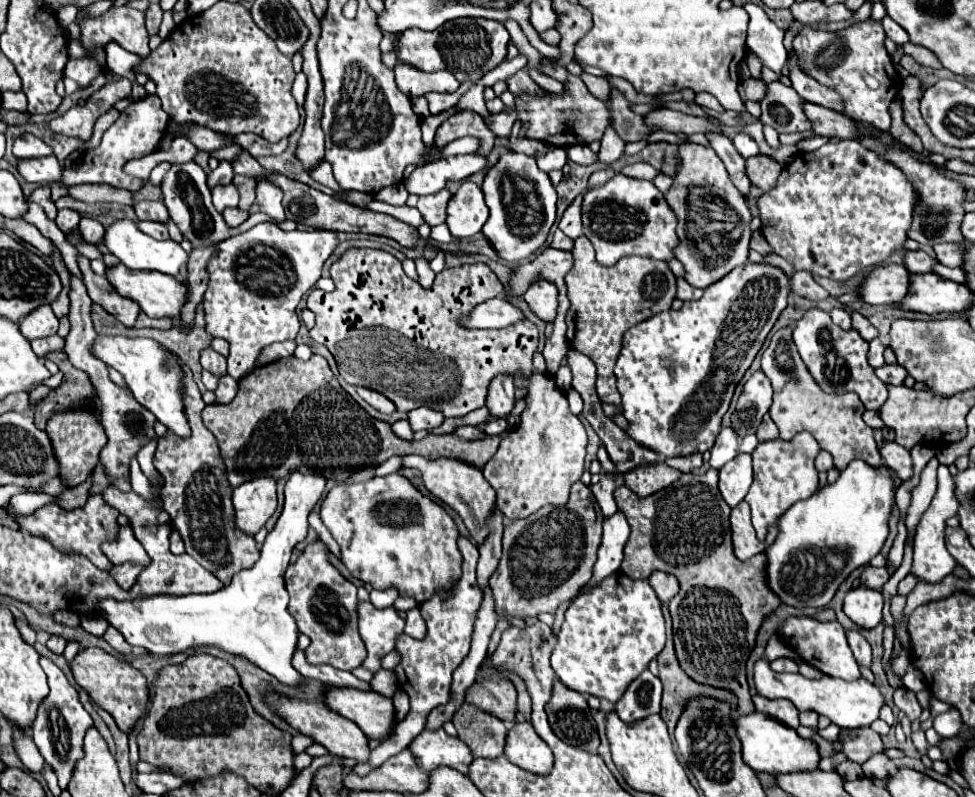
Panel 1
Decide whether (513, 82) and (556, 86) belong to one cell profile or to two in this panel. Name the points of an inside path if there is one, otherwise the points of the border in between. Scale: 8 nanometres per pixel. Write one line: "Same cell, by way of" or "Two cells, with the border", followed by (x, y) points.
Two cells, with the border (530, 69), (529, 73), (532, 79), (540, 87), (548, 90), (550, 94)

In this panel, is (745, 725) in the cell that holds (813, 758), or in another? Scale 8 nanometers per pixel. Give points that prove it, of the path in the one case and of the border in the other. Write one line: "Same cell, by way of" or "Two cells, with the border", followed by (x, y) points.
Same cell, by way of (779, 747)

